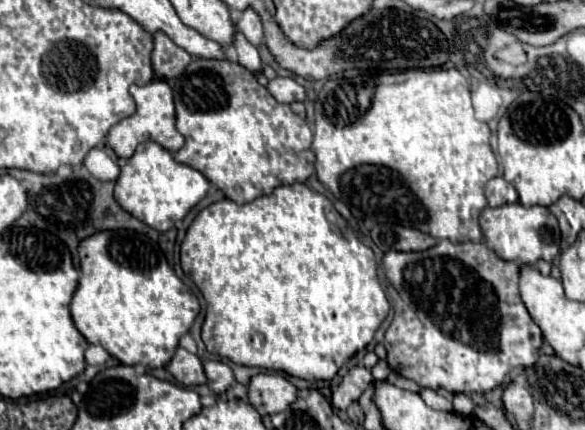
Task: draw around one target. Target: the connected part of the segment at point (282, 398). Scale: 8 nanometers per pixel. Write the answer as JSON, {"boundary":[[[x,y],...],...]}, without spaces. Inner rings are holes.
{"boundary":[[[256,374],[248,384],[248,400],[260,414],[276,414],[296,400],[296,386],[282,374]]]}

